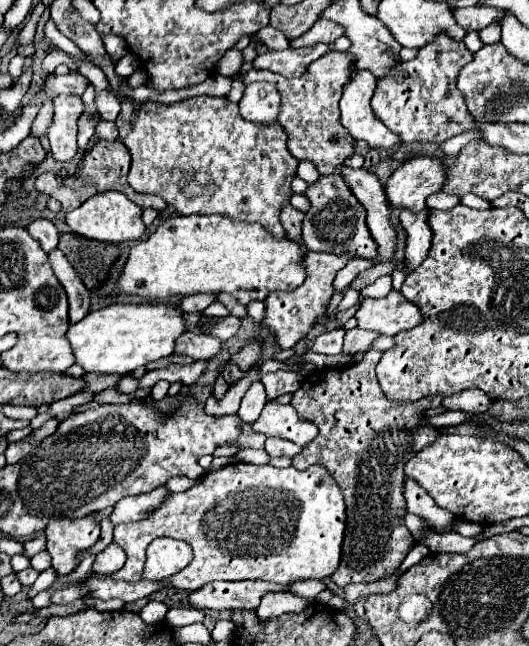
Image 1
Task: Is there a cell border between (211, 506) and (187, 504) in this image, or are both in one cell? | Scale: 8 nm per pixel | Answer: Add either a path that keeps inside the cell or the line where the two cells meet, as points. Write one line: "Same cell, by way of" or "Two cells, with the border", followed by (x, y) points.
Same cell, by way of (199, 500)

